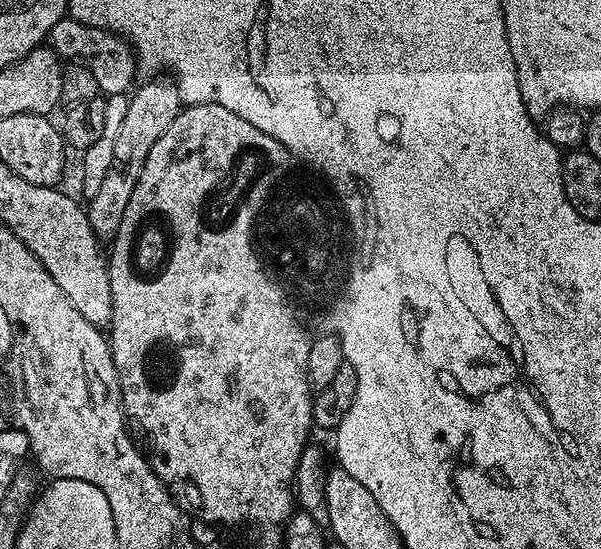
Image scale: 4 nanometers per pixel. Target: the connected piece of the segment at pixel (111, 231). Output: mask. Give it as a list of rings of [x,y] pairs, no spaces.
[[[165,76],[150,77],[153,78],[150,82],[142,81],[129,94],[127,113],[123,116],[123,124],[119,124],[118,134],[115,135],[115,152],[111,156],[111,168],[107,168],[103,184],[99,184],[99,192],[95,192],[95,196],[88,199],[89,223],[97,233],[98,239],[112,240],[119,232],[123,212],[127,212],[127,204],[131,204],[131,192],[135,192],[135,184],[143,172],[143,164],[147,164],[147,156],[151,148],[155,148],[155,140],[159,140],[159,136],[163,136],[163,132],[171,128],[175,116],[179,116],[183,109],[177,83],[168,77],[161,77]]]

